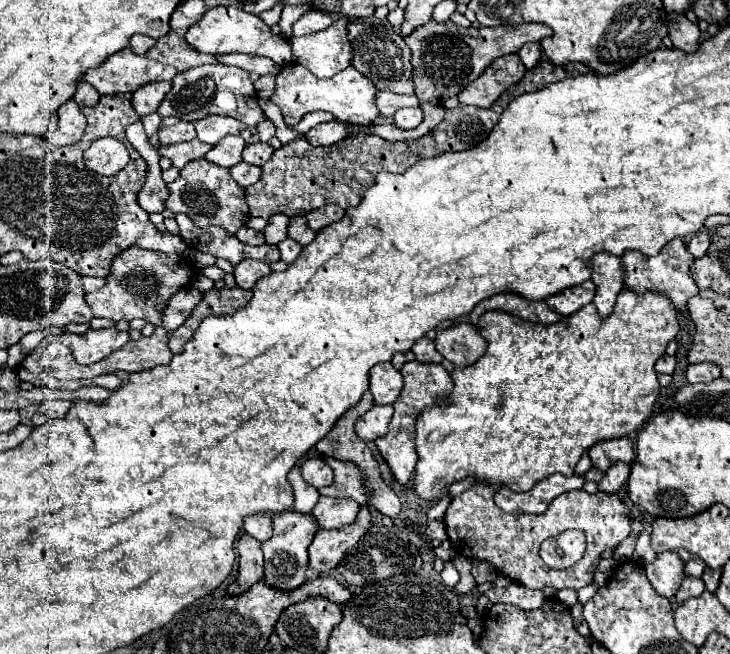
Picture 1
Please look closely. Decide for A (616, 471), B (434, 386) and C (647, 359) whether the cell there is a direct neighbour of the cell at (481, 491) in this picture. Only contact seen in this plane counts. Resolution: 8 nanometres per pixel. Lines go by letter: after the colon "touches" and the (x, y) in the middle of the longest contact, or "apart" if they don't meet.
A: touches (606, 494)
B: apart
C: touches (485, 482)

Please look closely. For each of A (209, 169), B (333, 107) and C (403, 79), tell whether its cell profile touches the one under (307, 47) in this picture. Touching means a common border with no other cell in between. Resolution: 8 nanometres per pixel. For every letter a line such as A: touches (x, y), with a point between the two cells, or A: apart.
A: apart
B: touches (316, 75)
C: touches (348, 42)

